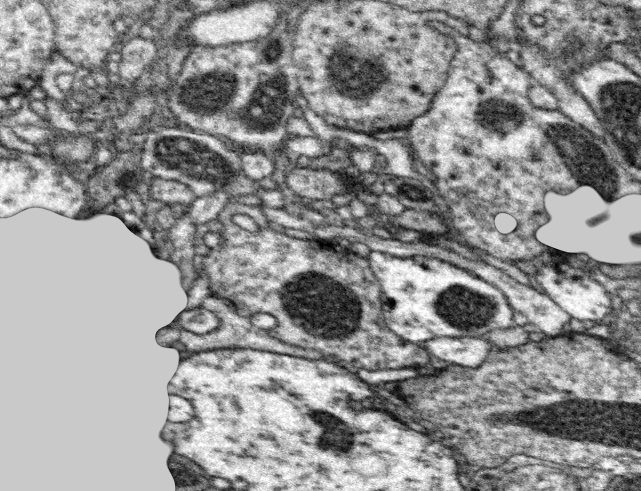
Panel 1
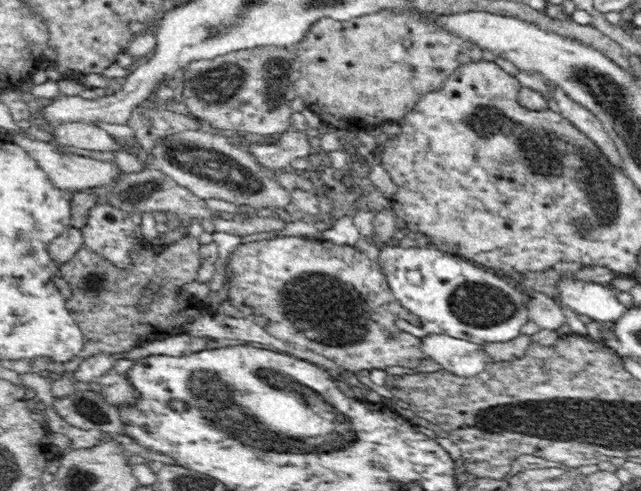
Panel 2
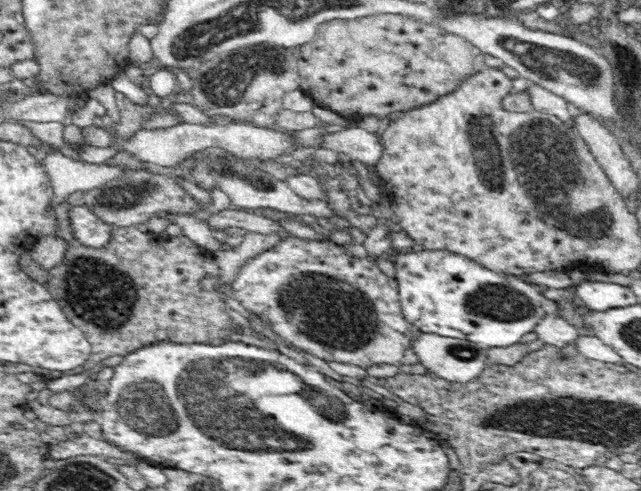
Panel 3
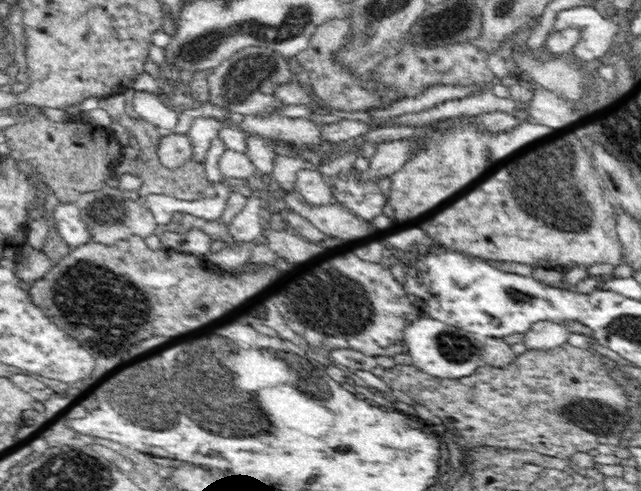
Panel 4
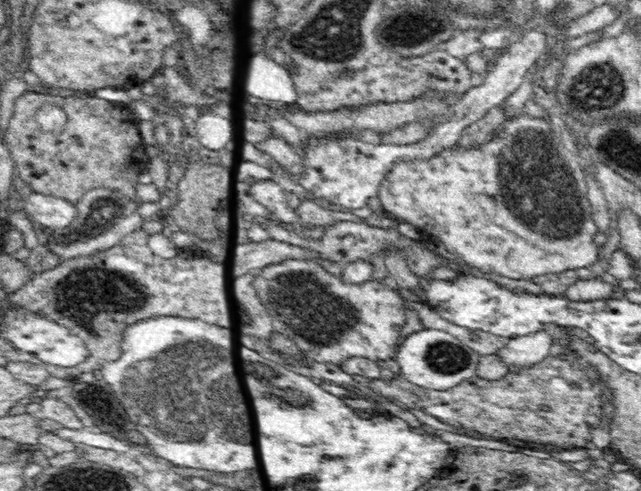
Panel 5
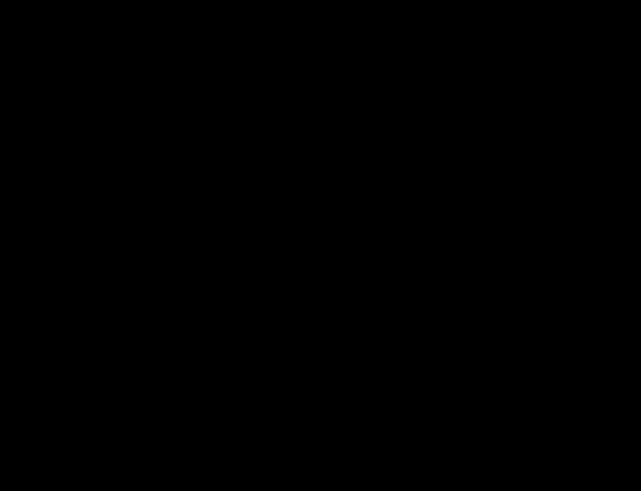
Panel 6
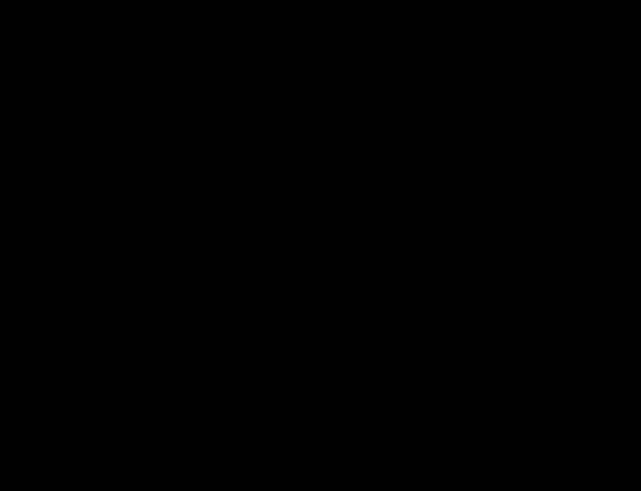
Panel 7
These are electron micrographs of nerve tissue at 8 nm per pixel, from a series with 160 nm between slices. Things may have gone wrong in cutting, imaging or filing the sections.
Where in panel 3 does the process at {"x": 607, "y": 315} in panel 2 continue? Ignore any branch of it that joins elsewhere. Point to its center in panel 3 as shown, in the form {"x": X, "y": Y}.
{"x": 598, "y": 295}

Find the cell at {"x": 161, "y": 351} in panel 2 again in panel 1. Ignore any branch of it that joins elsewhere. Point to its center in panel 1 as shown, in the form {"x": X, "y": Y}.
{"x": 235, "y": 332}

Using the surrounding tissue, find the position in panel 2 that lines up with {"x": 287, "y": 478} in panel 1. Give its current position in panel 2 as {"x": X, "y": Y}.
{"x": 287, "y": 478}

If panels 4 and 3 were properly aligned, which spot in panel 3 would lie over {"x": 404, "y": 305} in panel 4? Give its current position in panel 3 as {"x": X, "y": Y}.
{"x": 411, "y": 316}

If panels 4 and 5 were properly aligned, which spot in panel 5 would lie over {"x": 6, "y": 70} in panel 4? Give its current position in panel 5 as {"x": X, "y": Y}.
{"x": 11, "y": 65}

